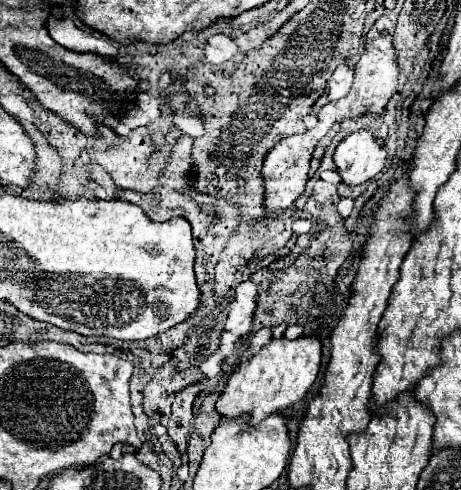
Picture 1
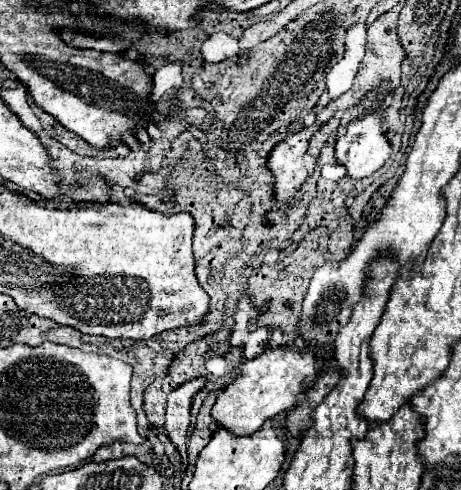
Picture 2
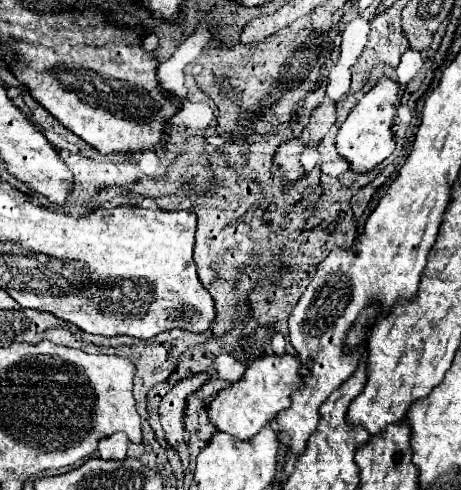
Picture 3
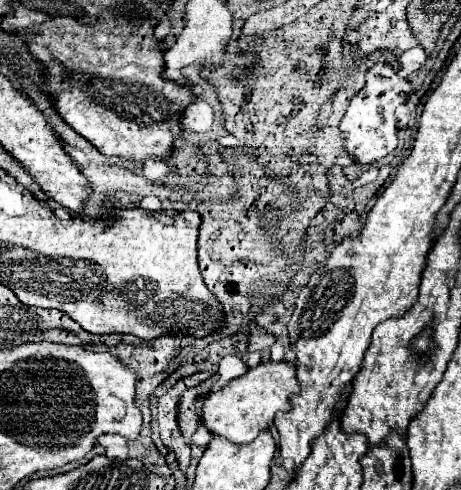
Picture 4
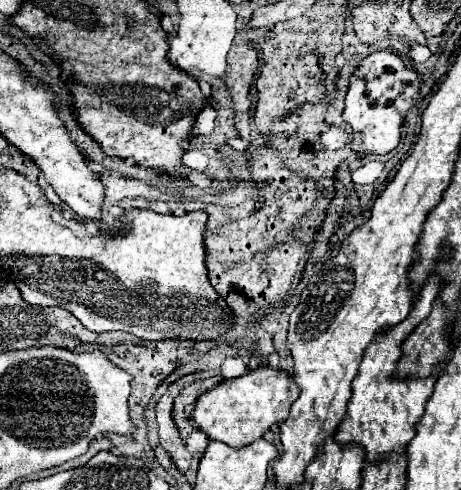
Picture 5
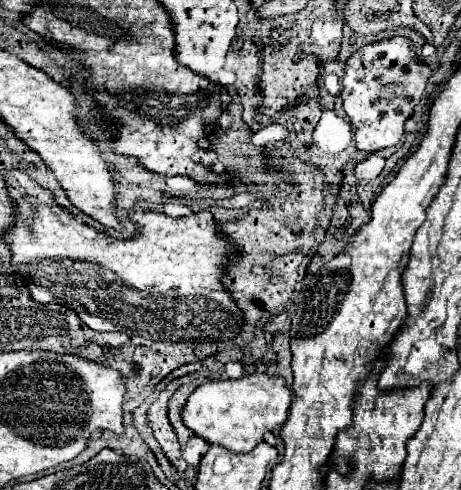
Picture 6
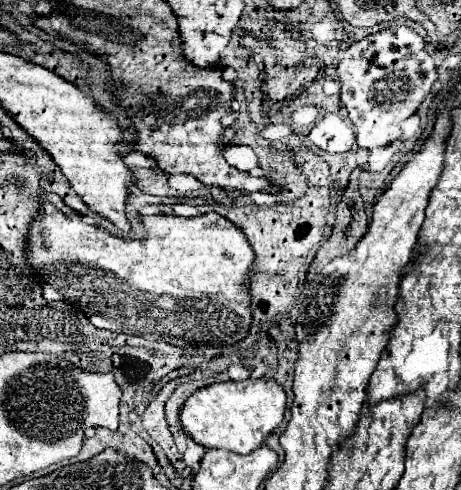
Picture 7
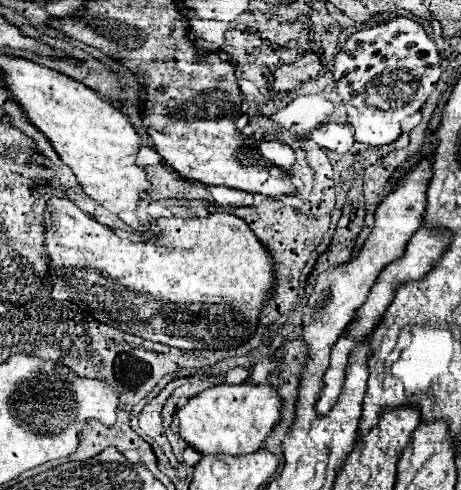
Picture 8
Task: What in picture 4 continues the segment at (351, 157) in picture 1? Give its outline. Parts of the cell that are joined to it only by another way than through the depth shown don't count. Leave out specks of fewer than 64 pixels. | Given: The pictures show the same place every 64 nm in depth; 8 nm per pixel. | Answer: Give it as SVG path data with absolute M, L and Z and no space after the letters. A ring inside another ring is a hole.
M376 64L366 74L366 86L352 98L342 122L340 132L344 138L344 150L358 162L358 164L374 164L394 152L398 144L398 120L396 108L406 102L412 86L410 82L402 80L390 64Z

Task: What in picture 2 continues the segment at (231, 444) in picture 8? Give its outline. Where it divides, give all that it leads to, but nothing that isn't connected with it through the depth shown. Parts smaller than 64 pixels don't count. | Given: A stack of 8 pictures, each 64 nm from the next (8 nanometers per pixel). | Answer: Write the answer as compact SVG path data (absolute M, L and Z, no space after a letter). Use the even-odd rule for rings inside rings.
M266 348L254 360L240 364L240 376L218 394L212 416L220 426L236 434L254 434L264 424L264 420L292 408L298 402L298 394L302 394L314 380L316 356L310 348Z

